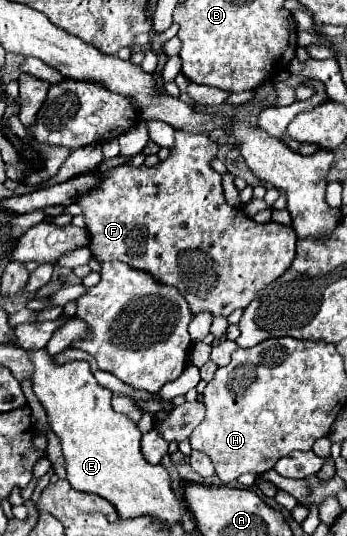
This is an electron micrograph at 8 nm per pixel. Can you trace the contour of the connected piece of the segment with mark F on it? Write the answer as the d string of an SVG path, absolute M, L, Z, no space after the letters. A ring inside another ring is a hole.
M175 130L175 148L171 152L171 156L165 160L165 162L159 162L157 166L153 168L147 168L147 166L139 166L139 168L133 168L129 164L123 164L123 166L115 166L111 168L109 172L105 172L101 184L89 192L89 194L83 194L79 196L79 204L83 206L83 216L87 220L87 230L91 234L91 248L95 252L95 256L103 262L109 262L109 260L119 260L119 262L125 262L129 264L131 268L137 268L137 270L143 270L147 274L151 274L155 280L159 280L161 284L167 284L167 286L175 286L179 290L179 294L183 294L183 298L187 300L189 308L193 314L199 314L199 312L211 312L213 316L229 316L233 310L239 310L239 308L247 308L247 304L257 296L257 292L261 288L265 288L269 282L277 280L293 262L295 258L295 242L297 242L297 234L293 232L291 226L283 226L283 224L277 224L277 222L267 222L267 224L257 224L253 218L249 216L239 216L241 214L241 208L233 208L227 204L225 196L223 196L223 188L221 188L221 174L217 174L213 168L211 168L211 160L217 156L217 144L209 140L209 134L189 134L189 132L183 132L183 130Z

